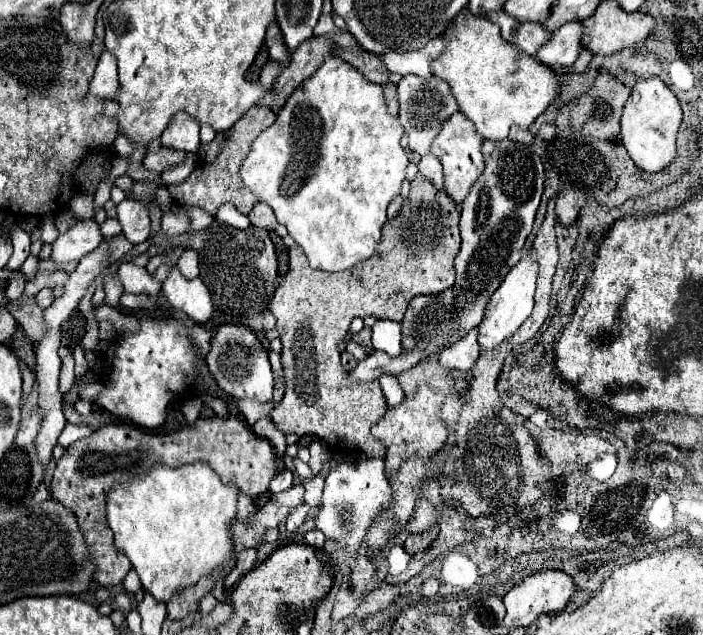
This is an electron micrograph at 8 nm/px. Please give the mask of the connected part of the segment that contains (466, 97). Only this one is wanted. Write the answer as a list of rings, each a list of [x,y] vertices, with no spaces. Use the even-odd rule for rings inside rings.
[[[464,10],[444,32],[444,38],[446,38],[446,50],[432,62],[432,70],[436,76],[440,76],[450,84],[450,90],[458,100],[460,112],[476,126],[476,132],[484,140],[506,140],[508,128],[512,124],[528,128],[558,96],[558,86],[560,86],[558,76],[548,66],[540,64],[536,58],[524,52],[516,52],[510,44],[506,44],[500,36],[500,28],[492,22],[486,22],[486,18],[470,16],[468,10]]]

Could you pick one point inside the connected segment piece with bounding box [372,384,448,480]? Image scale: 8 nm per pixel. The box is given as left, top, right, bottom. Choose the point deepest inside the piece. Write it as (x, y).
(413, 428)

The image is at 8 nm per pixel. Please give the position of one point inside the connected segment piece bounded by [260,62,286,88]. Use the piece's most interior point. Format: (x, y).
(271, 70)

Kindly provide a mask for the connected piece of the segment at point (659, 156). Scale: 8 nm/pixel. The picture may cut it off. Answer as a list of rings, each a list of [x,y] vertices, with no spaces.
[[[648,78],[636,82],[632,90],[634,92],[630,94],[620,118],[622,144],[626,146],[632,162],[640,166],[640,170],[654,174],[664,170],[676,156],[676,132],[682,122],[680,102],[660,78]]]

